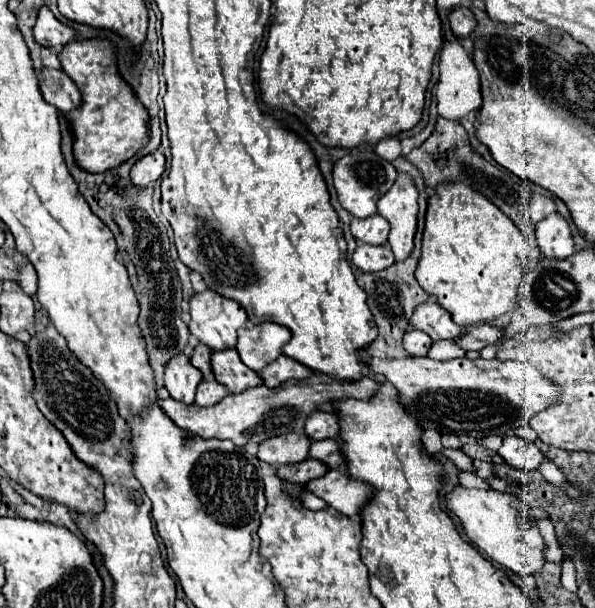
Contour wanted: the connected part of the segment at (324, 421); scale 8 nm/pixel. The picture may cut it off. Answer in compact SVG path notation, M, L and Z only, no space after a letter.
M315 411L315 415L311 415L311 419L307 419L305 423L305 435L311 441L319 441L325 437L337 437L337 433L339 433L339 419L335 413Z

